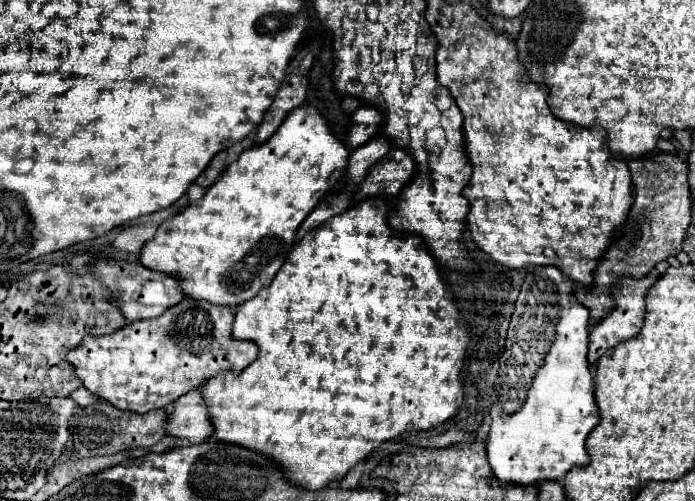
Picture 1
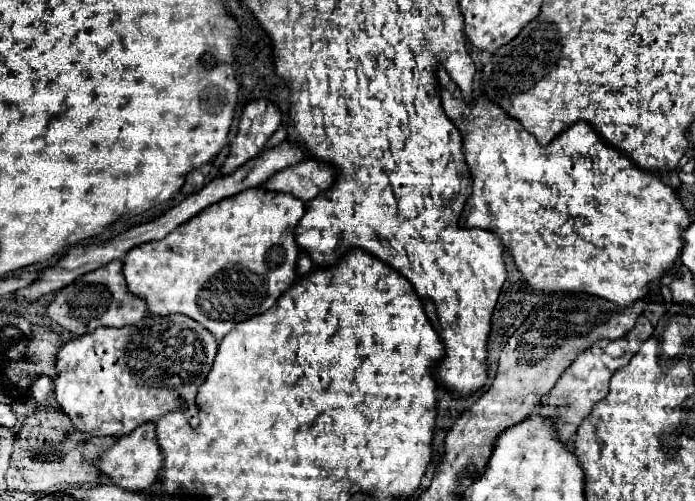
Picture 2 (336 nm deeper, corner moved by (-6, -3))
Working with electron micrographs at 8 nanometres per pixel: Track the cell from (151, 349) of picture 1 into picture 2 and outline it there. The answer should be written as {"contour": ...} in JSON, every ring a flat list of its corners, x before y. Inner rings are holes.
{"contour":[[133,325,121,329,99,327,61,345,55,363,55,399,77,431,121,437,143,423,155,423,173,409,177,411,177,391,169,391,169,387,149,387,149,383,141,383,141,379,133,375,133,367,129,367,129,339,133,339,133,335,137,335,137,327]]}

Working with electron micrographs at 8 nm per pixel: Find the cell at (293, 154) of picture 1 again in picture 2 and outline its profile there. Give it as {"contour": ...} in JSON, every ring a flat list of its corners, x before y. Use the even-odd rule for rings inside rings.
{"contour":[[265,189,241,191,213,207,207,207,171,231,165,239,133,247,123,261,127,289,139,299,145,299,147,311,151,315,187,315,205,325,205,329,209,329,209,333,221,341,235,323,271,309,277,299,293,285,297,277,295,265,299,257,297,243,293,241,293,231,301,215,305,215,305,205,291,195,269,193]]}

